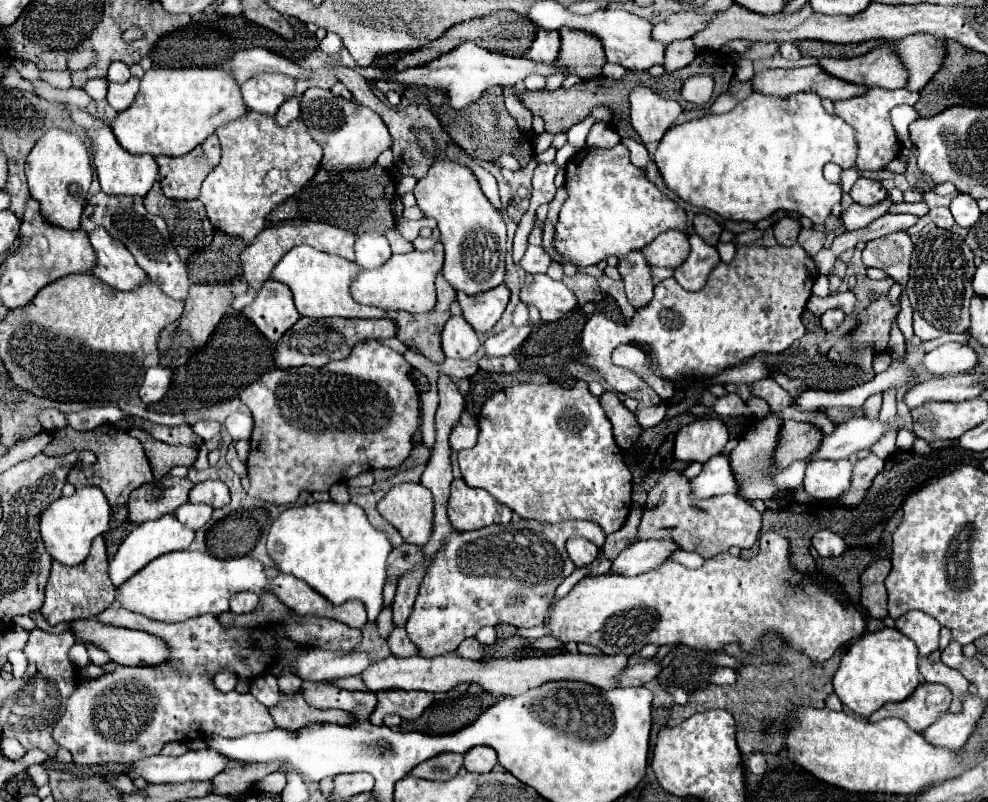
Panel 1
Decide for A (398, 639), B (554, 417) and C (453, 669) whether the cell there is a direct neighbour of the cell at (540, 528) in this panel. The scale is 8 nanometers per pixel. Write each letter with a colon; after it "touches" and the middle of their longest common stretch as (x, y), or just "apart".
A: touches (411, 641)
B: touches (567, 519)
C: touches (437, 655)

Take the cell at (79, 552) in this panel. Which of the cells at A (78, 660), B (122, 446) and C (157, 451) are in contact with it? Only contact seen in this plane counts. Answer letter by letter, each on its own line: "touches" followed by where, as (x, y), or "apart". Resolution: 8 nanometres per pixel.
A: apart
B: touches (99, 489)
C: apart

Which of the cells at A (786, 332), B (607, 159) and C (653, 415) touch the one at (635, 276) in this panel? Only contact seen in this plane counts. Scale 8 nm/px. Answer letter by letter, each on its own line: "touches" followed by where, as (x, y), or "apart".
A: touches (650, 301)
B: touches (630, 253)
C: apart

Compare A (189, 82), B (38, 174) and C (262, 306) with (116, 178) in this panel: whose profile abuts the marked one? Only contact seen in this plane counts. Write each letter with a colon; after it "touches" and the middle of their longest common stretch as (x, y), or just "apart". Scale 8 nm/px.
A: touches (126, 149)
B: touches (89, 147)
C: apart

